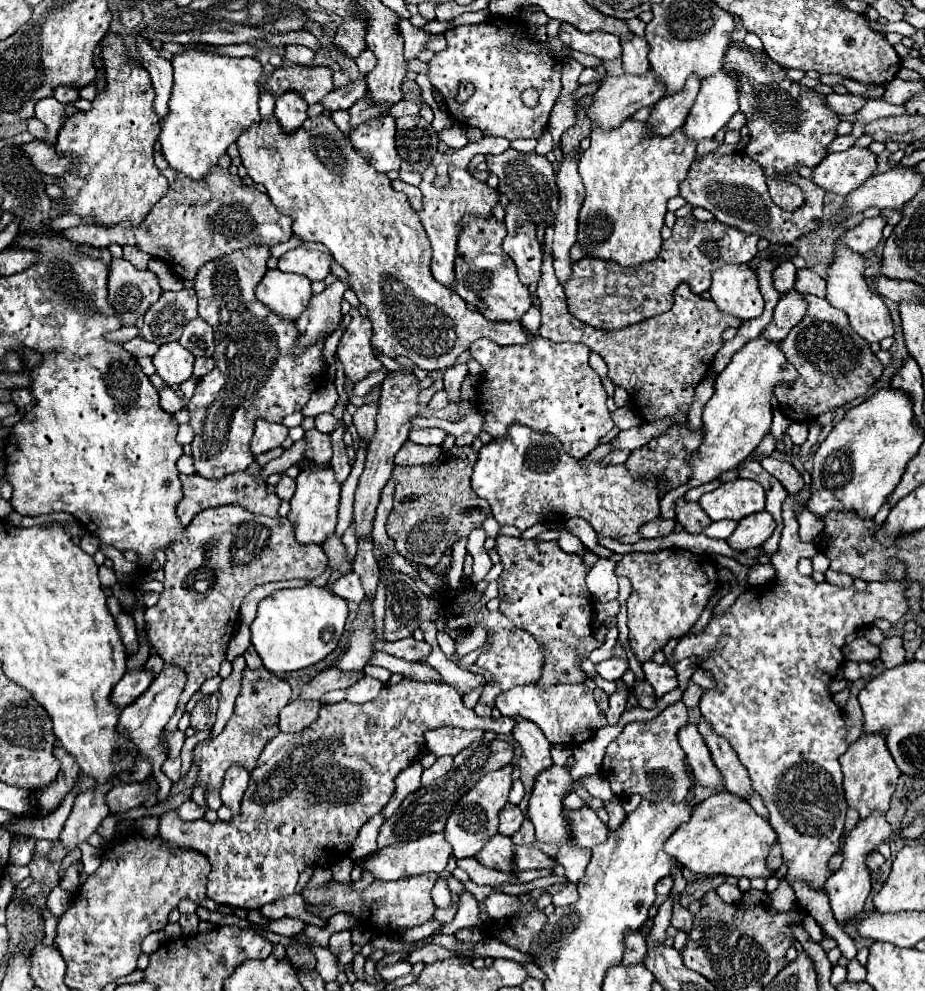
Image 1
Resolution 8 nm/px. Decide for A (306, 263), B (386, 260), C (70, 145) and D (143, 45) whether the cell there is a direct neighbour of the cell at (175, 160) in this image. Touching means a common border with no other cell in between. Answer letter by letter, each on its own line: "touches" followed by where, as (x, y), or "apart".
A: apart
B: touches (247, 129)
C: touches (159, 131)
D: touches (170, 93)

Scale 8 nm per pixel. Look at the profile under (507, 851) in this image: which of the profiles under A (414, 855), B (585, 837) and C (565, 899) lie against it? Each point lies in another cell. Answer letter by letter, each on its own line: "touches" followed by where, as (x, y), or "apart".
A: apart
B: apart
C: apart

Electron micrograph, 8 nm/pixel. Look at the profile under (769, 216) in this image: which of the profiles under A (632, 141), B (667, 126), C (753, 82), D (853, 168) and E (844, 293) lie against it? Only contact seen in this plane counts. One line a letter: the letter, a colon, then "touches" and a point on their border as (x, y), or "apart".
A: touches (685, 177)
B: apart
C: touches (768, 189)
D: touches (818, 186)
E: apart

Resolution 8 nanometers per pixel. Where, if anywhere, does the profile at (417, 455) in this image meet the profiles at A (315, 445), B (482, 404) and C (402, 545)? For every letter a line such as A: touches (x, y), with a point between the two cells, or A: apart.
A: apart
B: apart
C: touches (420, 465)

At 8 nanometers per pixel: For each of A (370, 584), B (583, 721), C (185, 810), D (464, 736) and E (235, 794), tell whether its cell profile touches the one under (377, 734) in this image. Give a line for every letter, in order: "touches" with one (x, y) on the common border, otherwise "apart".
A: apart
B: touches (509, 717)
C: touches (187, 821)
D: touches (449, 727)
E: touches (243, 796)

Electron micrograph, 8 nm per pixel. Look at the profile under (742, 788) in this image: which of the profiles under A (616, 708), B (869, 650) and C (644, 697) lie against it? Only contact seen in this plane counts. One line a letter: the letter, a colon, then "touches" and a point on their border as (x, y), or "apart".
A: apart
B: apart
C: apart

